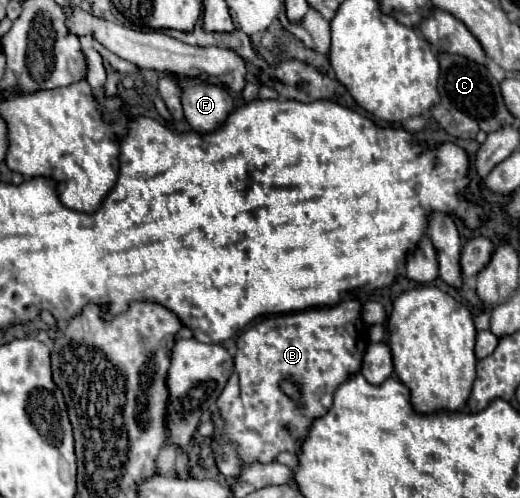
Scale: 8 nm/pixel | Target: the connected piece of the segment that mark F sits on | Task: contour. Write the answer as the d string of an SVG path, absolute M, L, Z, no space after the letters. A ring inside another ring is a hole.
M175 73L171 77L177 79L185 119L195 131L207 133L217 129L233 109L233 99L223 85L207 83L201 77L181 77Z

